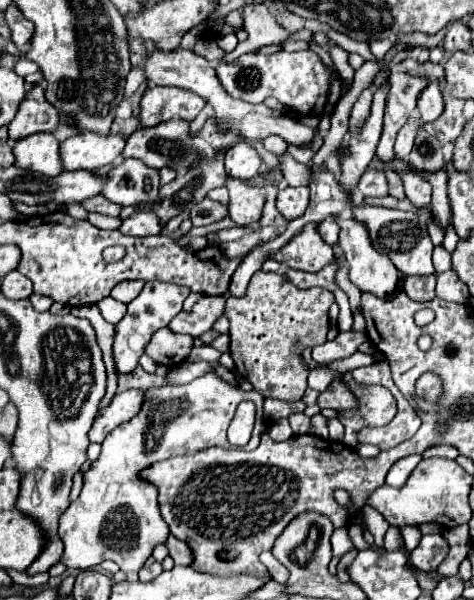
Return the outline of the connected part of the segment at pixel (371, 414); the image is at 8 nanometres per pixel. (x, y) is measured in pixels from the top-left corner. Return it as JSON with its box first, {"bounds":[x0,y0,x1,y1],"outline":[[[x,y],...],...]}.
{"bounds":[338,374,396,448],"outline":[[[346,374],[346,380],[352,386],[352,392],[360,400],[360,406],[356,412],[342,410],[338,414],[338,420],[342,422],[346,434],[344,434],[344,444],[350,448],[358,446],[356,432],[366,426],[384,426],[388,424],[394,414],[396,414],[396,402],[392,394],[382,388],[382,386],[370,386],[370,388],[360,388],[358,384],[352,382],[352,376]]]}

